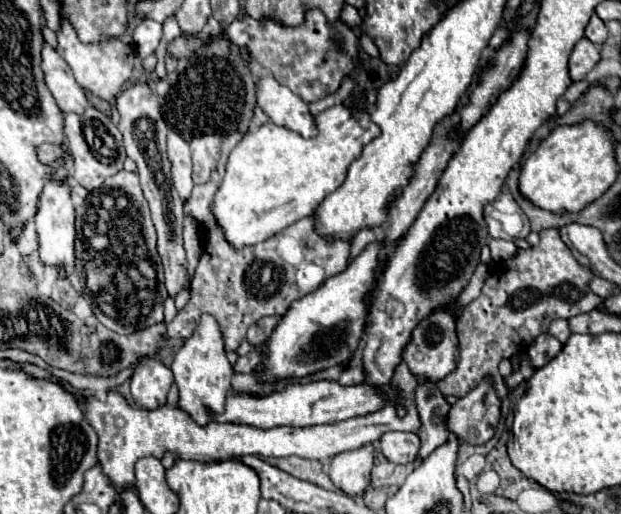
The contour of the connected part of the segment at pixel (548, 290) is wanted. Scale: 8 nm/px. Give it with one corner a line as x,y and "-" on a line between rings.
558,229
540,231
540,243
532,249
520,249
516,257
498,263
490,271
480,297
464,307
456,323
460,359
456,369
436,383
438,389
444,395
464,397
480,383
482,377
490,375
494,379
498,397
504,399
508,395
508,387
504,377
498,373
498,363
528,351
534,339
548,331
552,319
570,319
598,309
604,301
592,293
592,279
594,273
574,259
570,249
560,239

